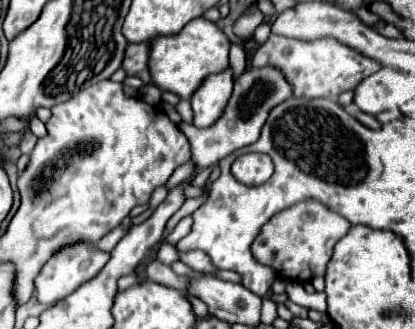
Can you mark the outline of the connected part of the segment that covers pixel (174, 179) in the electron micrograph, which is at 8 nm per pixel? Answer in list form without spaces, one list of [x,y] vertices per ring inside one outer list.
[[[189,160],[187,164],[181,164],[181,166],[171,174],[171,178],[167,180],[165,188],[167,188],[167,190],[173,190],[175,186],[179,186],[179,184],[183,184],[183,182],[191,180],[195,174],[197,174],[197,166],[195,166],[195,162],[193,162],[193,160]]]

